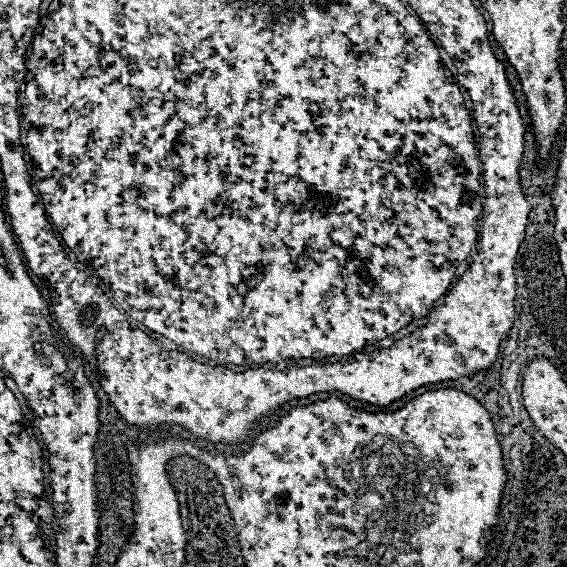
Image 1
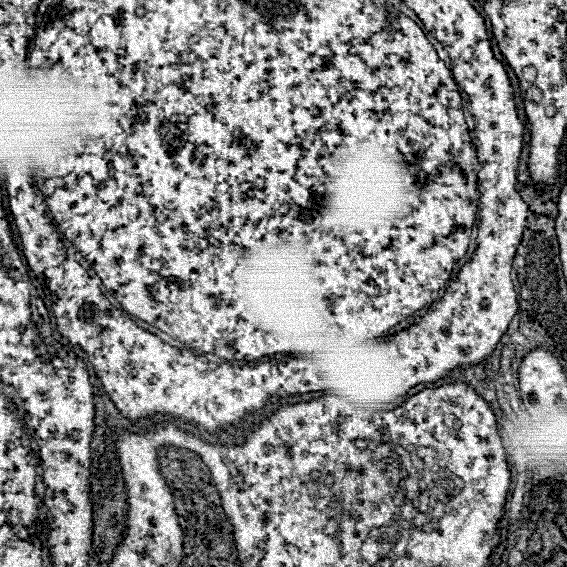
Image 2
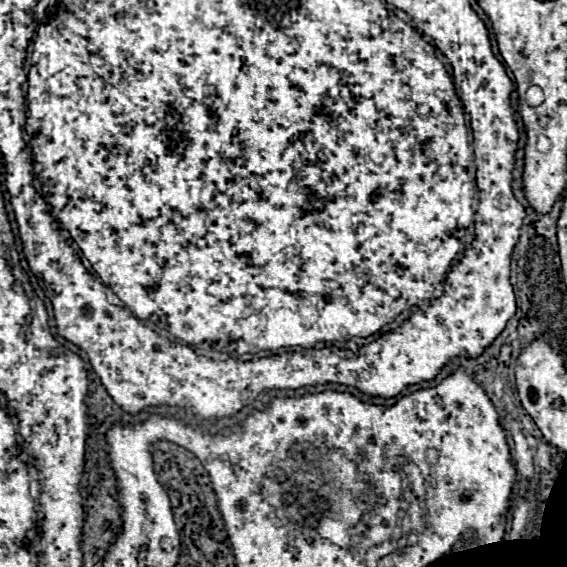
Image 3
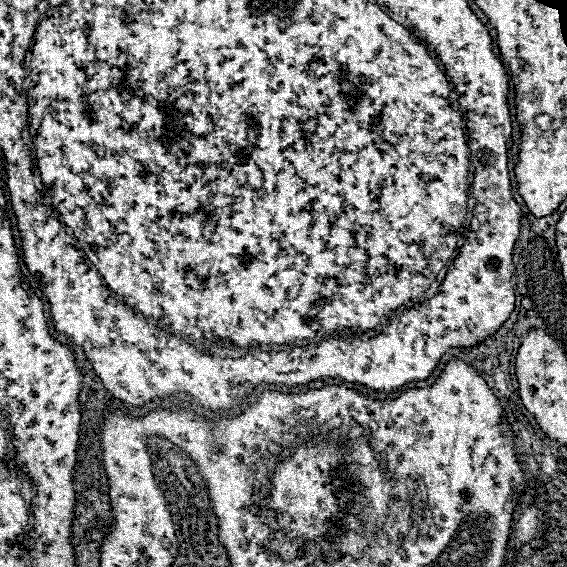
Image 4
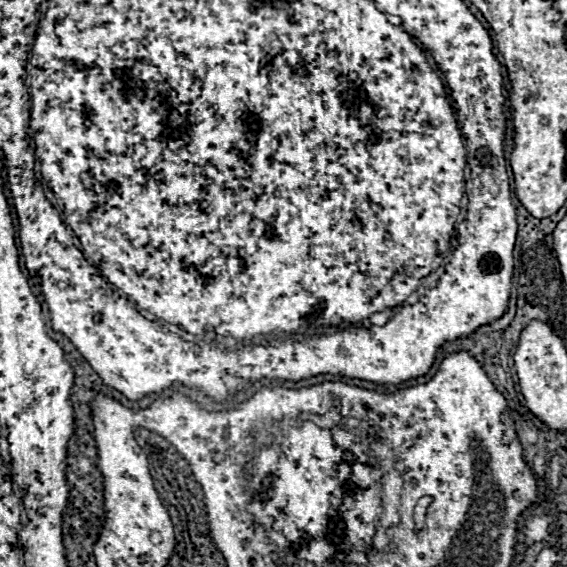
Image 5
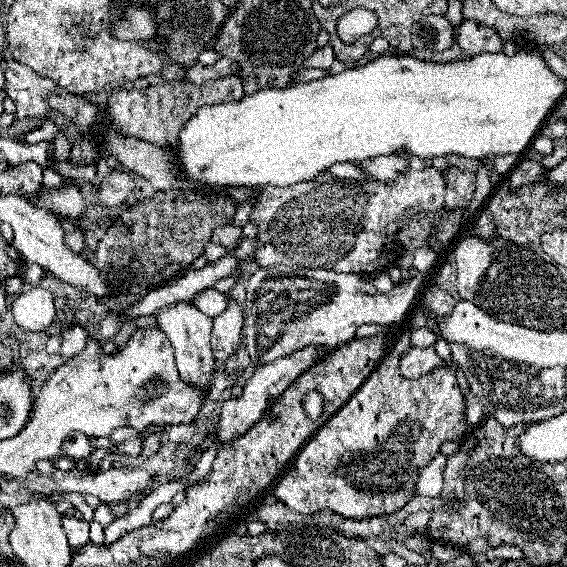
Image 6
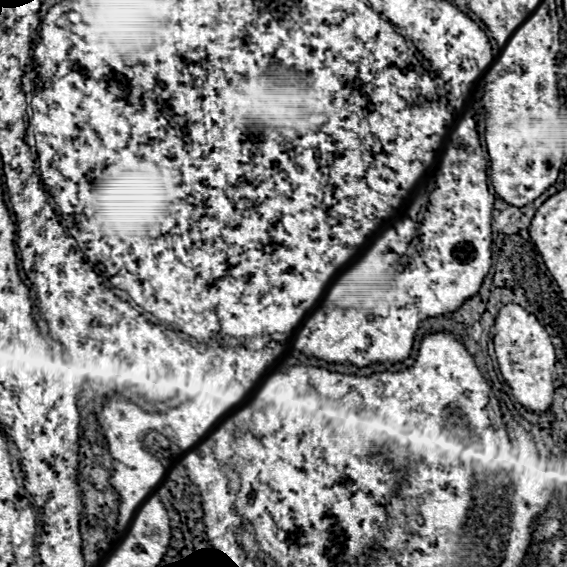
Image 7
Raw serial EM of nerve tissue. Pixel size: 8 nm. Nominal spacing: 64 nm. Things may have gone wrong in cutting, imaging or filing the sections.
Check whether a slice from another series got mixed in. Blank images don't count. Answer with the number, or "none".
6

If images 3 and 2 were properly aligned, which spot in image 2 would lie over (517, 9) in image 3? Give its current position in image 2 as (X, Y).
(517, 9)

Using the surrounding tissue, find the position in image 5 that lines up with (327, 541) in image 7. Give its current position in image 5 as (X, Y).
(332, 549)

